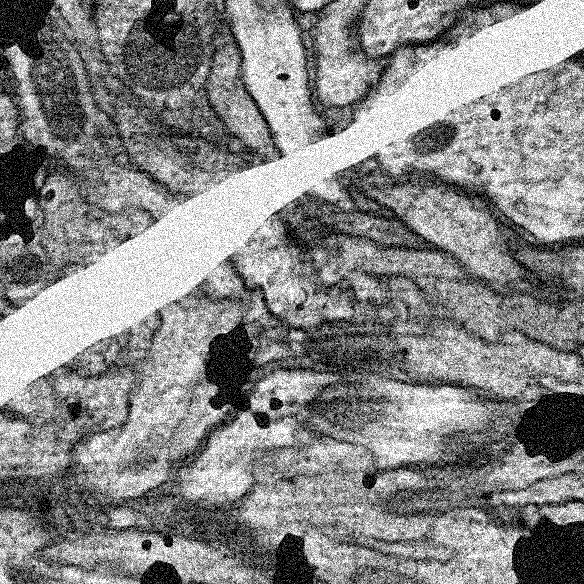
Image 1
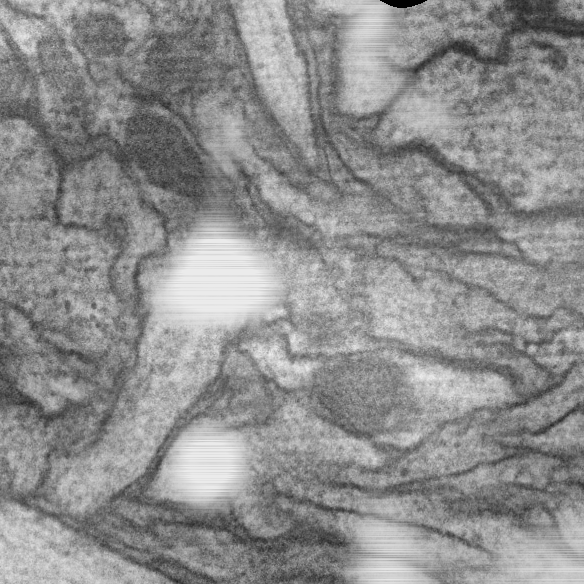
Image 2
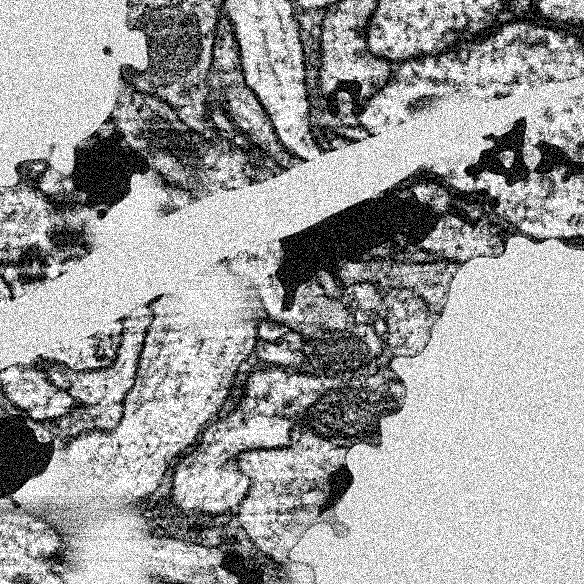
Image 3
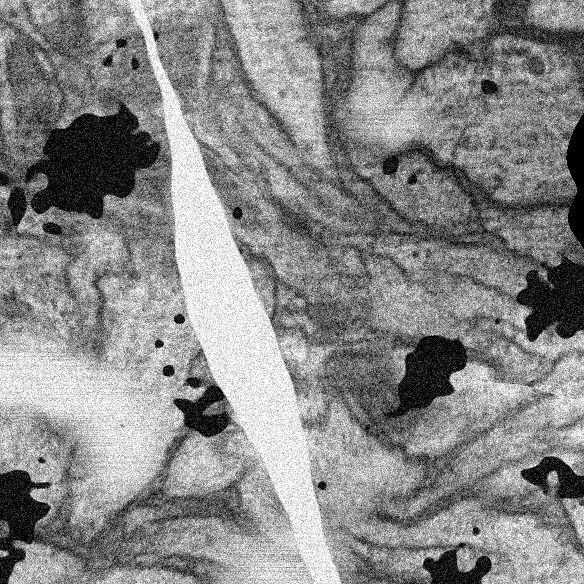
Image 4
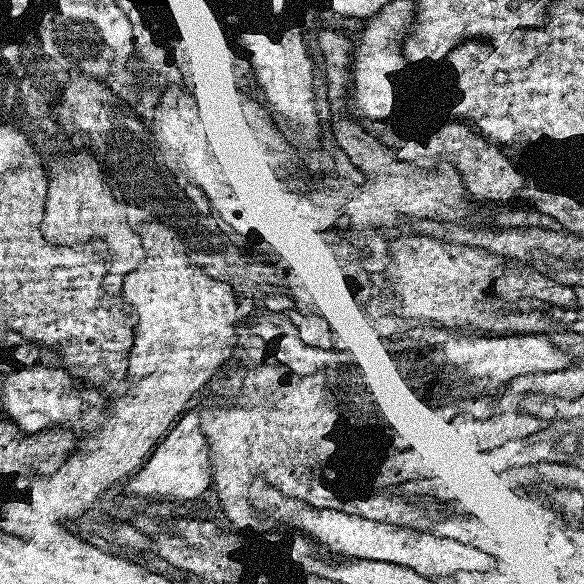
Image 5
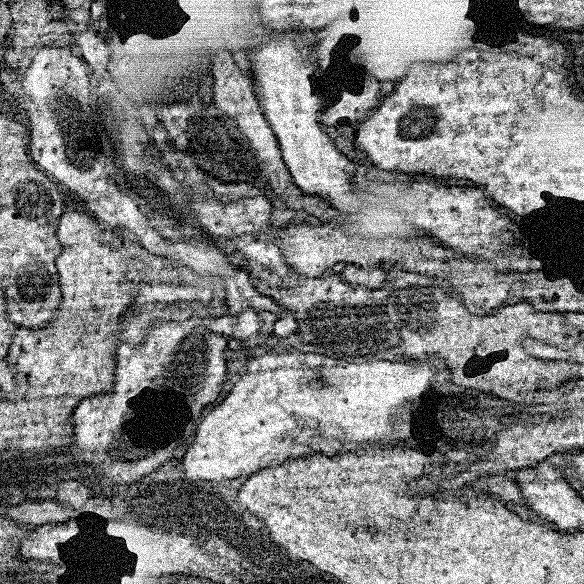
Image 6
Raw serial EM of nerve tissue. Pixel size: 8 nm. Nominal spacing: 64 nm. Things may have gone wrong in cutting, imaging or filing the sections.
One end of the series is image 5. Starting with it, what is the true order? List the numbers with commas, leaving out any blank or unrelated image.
5, 2, 4, 3, 1, 6

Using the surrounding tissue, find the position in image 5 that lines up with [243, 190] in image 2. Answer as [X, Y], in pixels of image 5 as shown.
[207, 212]

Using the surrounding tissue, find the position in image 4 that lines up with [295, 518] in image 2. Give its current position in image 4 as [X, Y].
[334, 542]

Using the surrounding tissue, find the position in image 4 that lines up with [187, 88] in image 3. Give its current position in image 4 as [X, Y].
[187, 103]

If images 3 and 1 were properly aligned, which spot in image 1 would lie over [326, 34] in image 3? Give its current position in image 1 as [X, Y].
[323, 35]

